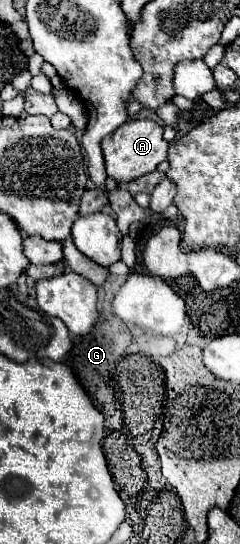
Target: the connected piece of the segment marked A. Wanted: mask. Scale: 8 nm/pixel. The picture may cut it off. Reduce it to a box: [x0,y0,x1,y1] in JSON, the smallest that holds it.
[101,119,169,181]

